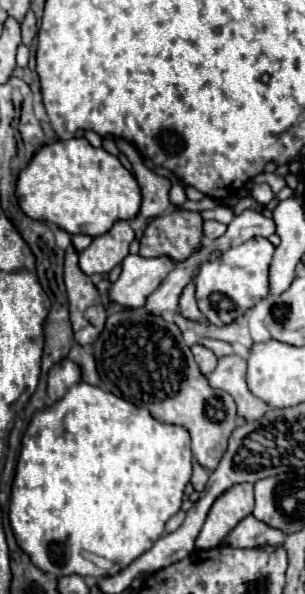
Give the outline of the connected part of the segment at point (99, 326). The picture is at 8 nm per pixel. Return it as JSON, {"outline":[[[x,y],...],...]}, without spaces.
{"outline":[[[70,244],[64,260],[64,284],[70,302],[70,322],[78,344],[94,342],[104,330],[106,308],[90,276],[78,268],[78,252]]]}

